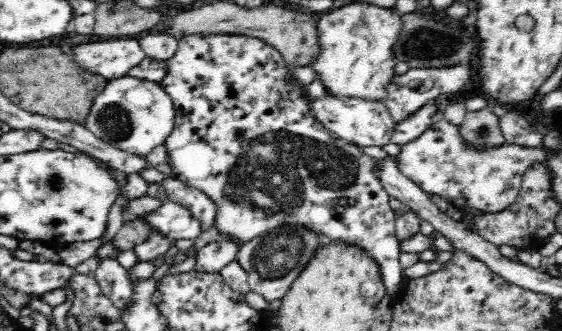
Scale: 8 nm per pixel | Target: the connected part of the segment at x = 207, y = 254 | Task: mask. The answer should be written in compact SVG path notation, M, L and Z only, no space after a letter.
M232 241L210 242L198 250L194 269L207 273L219 273L230 262L236 260L239 246Z

